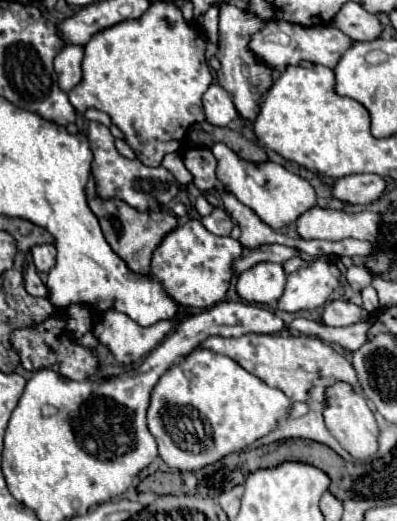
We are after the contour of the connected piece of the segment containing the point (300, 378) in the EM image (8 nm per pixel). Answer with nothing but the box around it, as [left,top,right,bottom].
[201,335,359,407]

